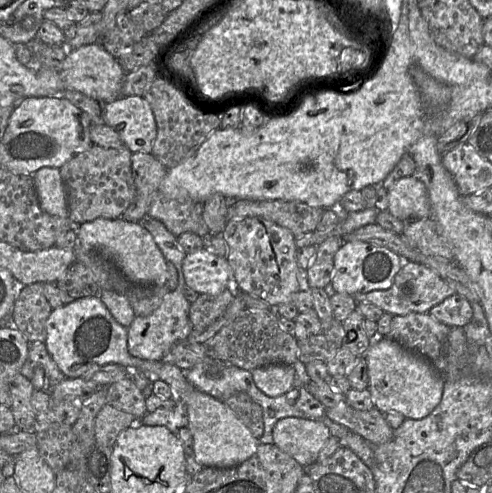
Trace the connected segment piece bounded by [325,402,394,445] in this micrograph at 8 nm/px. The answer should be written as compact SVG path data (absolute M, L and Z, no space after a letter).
M340 402L333 408L326 408L325 415L333 422L358 434L370 445L380 445L393 438L394 430L375 407L361 411L350 407L346 402Z

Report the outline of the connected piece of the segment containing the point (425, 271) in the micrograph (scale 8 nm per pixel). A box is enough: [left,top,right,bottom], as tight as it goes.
[353,261,456,316]

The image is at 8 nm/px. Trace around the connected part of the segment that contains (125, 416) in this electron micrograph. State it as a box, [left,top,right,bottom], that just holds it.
[95,404,135,447]

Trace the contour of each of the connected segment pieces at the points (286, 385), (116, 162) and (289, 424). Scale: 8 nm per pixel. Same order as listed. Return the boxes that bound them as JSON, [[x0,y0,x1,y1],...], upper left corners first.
[[251,364,295,397],[60,144,136,225],[272,417,331,468]]

